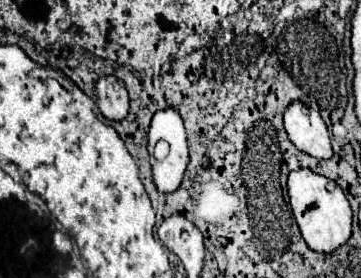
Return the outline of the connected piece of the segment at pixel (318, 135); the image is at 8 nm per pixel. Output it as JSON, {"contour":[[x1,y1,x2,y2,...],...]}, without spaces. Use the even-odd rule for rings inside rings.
{"contour":[[292,103,284,113,284,127,290,137,290,141,304,153,318,157,318,159,330,159,332,153,332,141,330,131,320,117,318,111,306,107,304,103]]}

